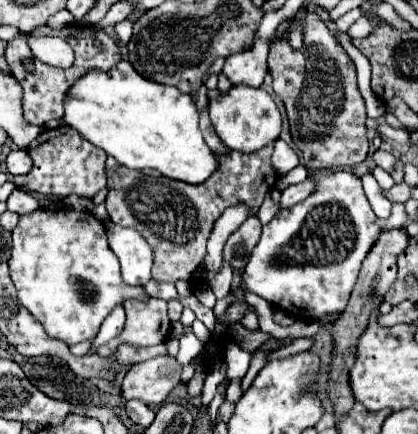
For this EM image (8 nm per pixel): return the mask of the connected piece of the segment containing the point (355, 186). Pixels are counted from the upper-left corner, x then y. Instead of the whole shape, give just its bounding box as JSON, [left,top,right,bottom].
[243,169,395,321]

